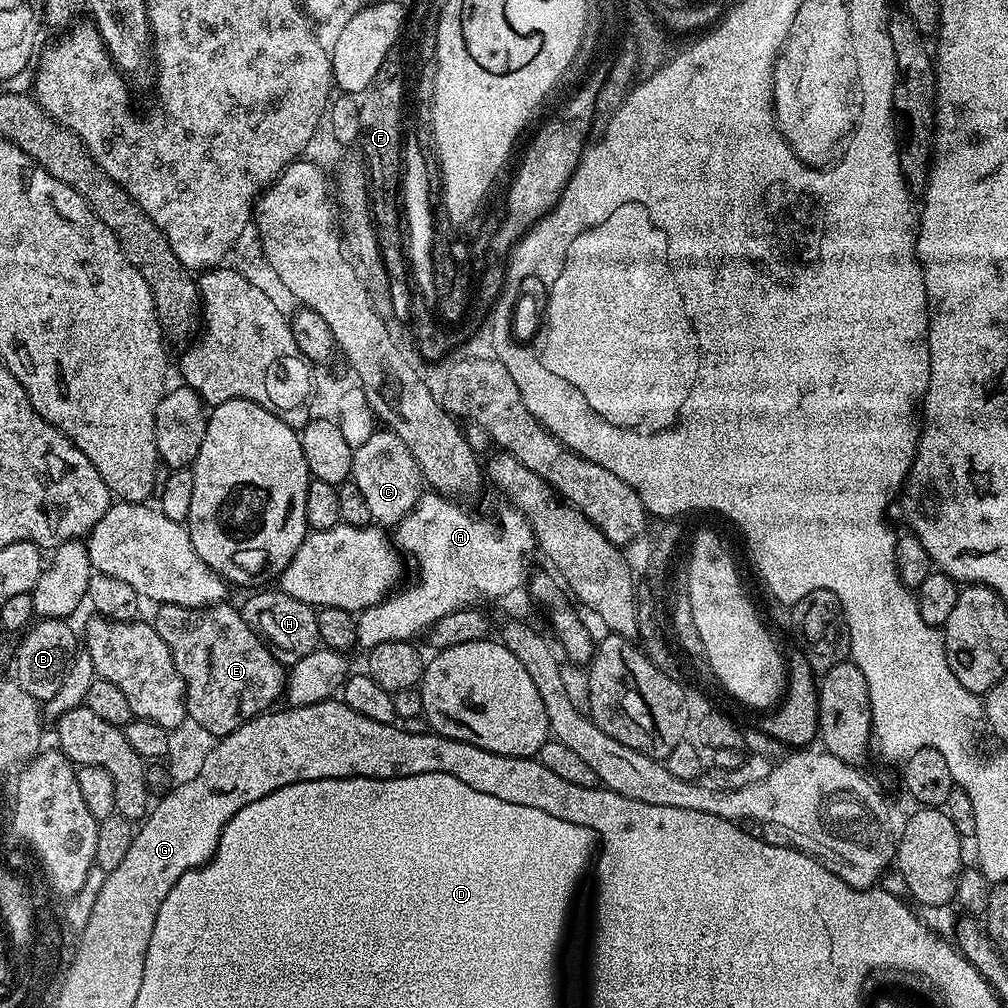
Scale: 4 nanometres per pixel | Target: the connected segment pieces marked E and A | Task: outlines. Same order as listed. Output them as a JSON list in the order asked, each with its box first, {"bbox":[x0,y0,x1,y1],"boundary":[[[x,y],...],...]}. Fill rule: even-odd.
[{"bbox":[154,604,286,738],"boundary":[[[161,604],[154,619],[155,630],[171,650],[184,683],[187,715],[219,738],[230,736],[252,717],[269,711],[275,705],[272,703],[281,699],[286,683],[285,665],[244,621],[241,609],[230,605],[187,608]]]},{"bbox":[356,491,537,650],"boundary":[[[425,491],[413,509],[395,526],[394,544],[402,553],[403,559],[412,563],[412,581],[408,585],[405,583],[397,587],[373,608],[365,608],[359,613],[356,622],[356,643],[361,649],[367,650],[382,642],[415,641],[415,636],[423,637],[432,624],[438,622],[438,618],[446,618],[459,608],[479,605],[479,600],[500,600],[503,596],[518,591],[523,584],[525,587],[530,576],[528,555],[534,552],[537,545],[531,526],[523,514],[511,506],[505,506],[500,517],[491,520],[488,516],[467,512],[460,504],[463,503],[438,492]]]}]

